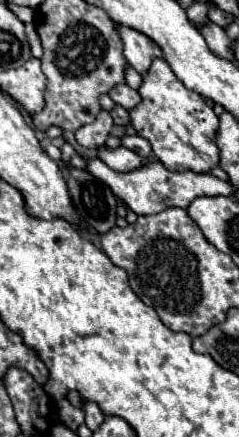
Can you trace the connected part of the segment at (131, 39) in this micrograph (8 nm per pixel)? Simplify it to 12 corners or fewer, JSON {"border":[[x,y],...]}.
{"border":[[120,27],[124,55],[140,75],[162,49],[150,37]]}

